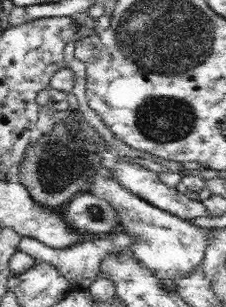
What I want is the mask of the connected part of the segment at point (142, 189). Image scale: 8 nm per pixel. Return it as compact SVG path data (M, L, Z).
M120 157L119 161L109 165L112 165L112 172L122 187L128 188L161 210L177 215L183 220L208 216L208 210L202 200L189 199L177 188L166 185L159 178L158 172L130 163L126 157Z

